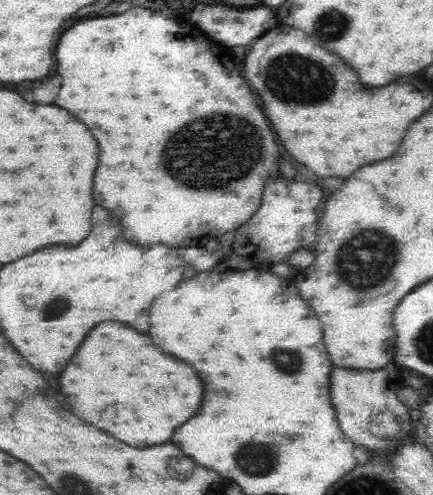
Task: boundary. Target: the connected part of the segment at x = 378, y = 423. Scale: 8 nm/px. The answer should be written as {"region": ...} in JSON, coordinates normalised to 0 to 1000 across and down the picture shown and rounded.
{"region":[[[910,731],[896,733],[882,745],[841,747],[841,745],[785,745],[783,739],[769,741],[762,754],[762,802],[774,828],[774,840],[781,848],[785,867],[811,887],[820,899],[841,903],[845,915],[915,915],[915,895],[933,875],[938,855],[947,855],[942,826],[921,808],[917,786],[928,782],[928,747]]]}

